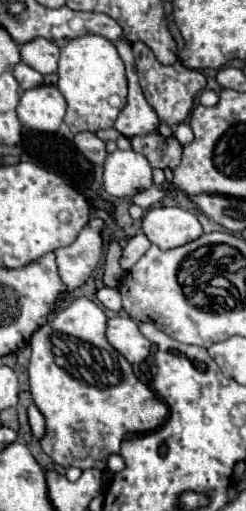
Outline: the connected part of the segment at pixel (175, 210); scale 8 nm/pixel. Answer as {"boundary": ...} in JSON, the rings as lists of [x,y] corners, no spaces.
{"boundary":[[[152,207],[142,217],[142,233],[160,249],[174,249],[198,239],[202,225],[182,207]]]}

